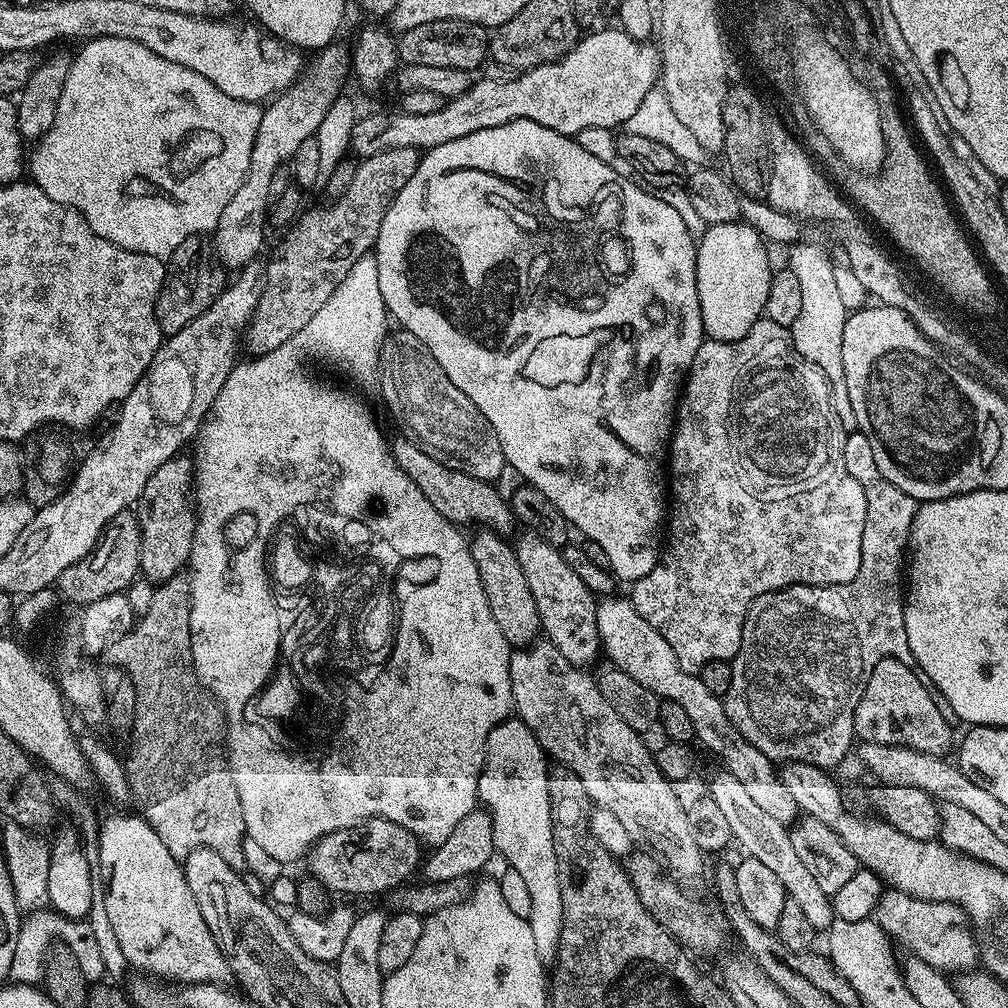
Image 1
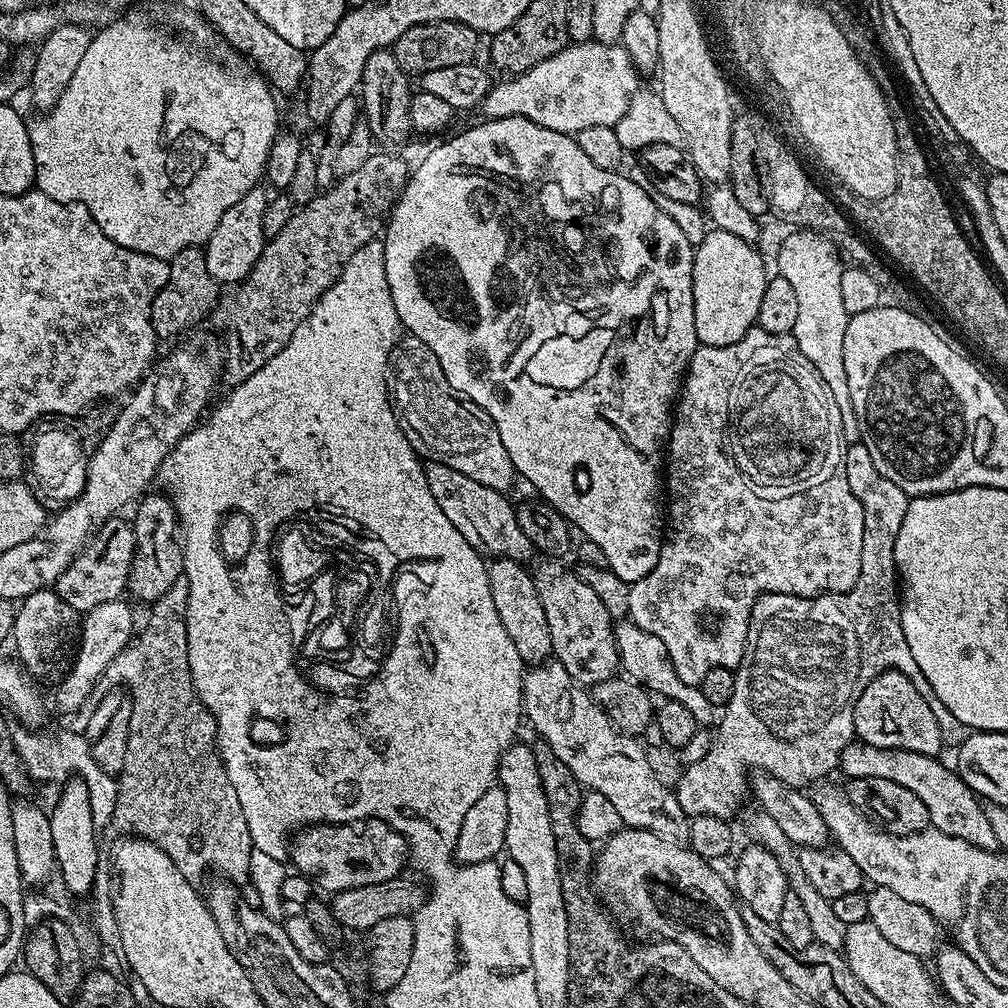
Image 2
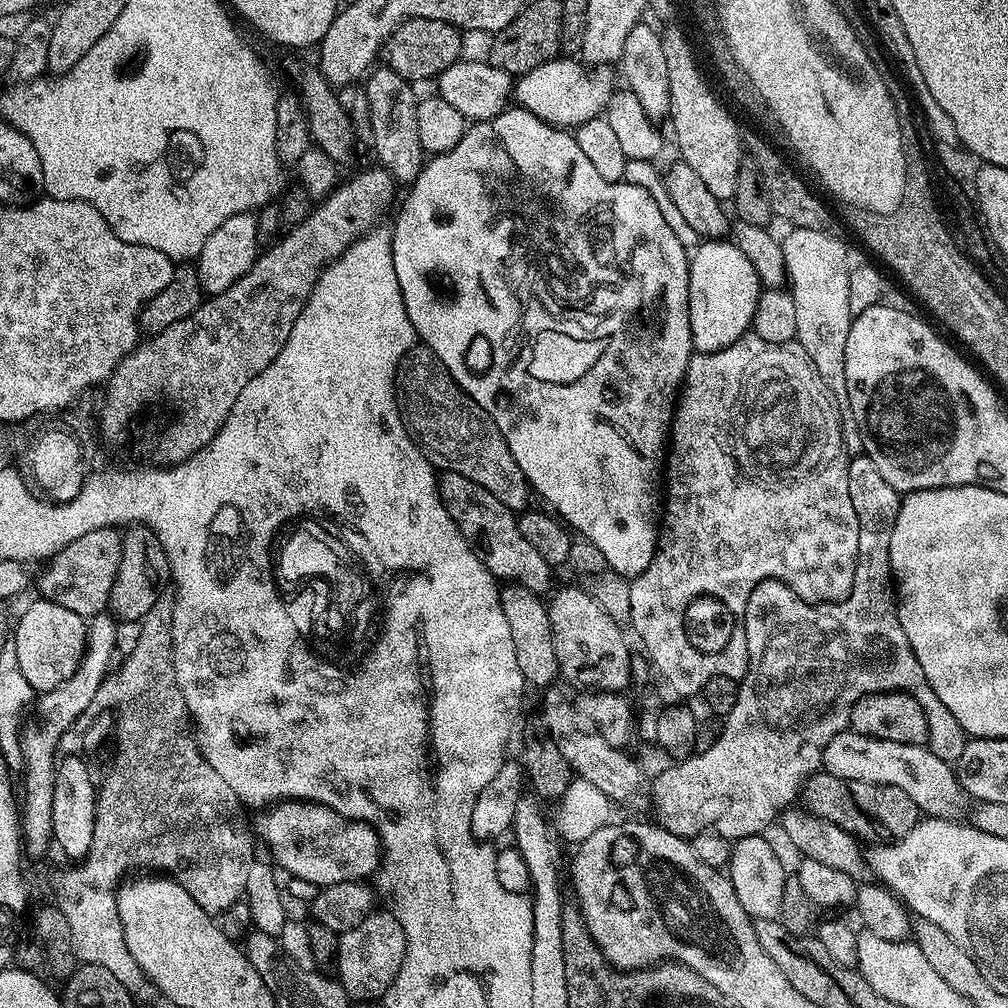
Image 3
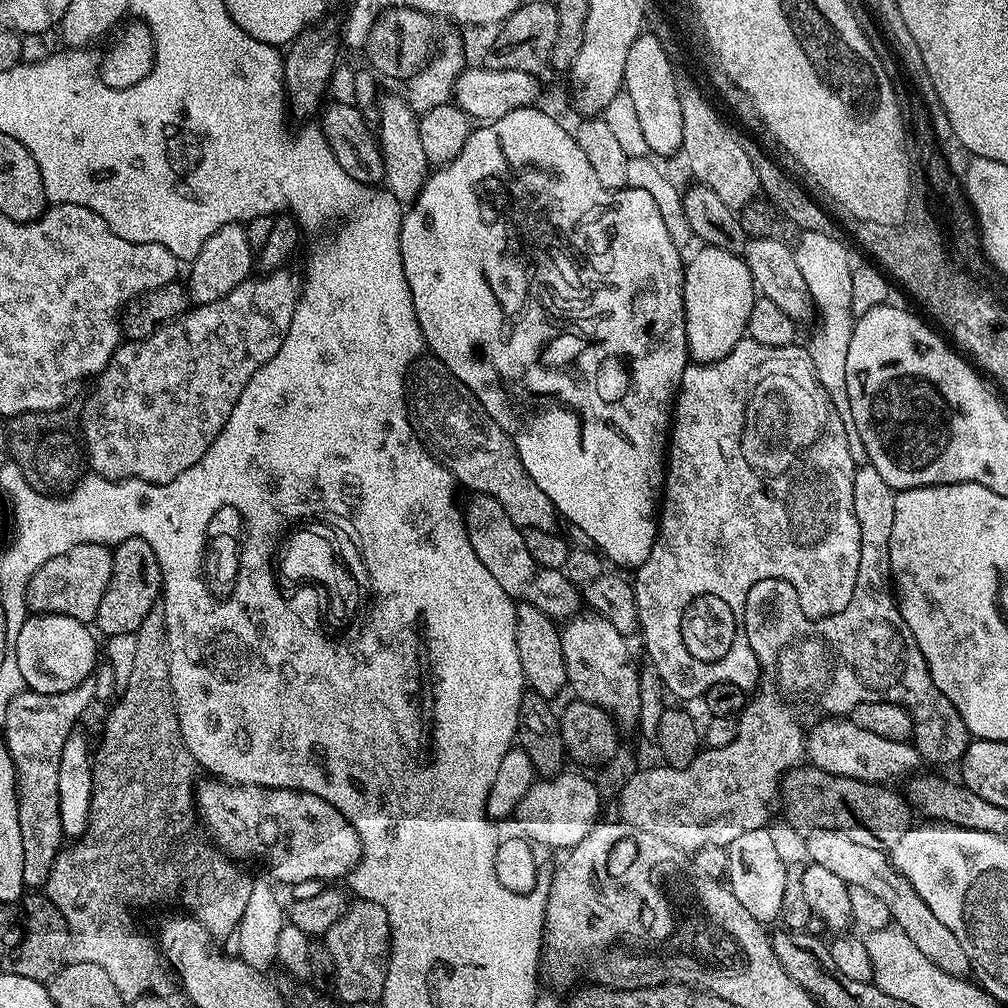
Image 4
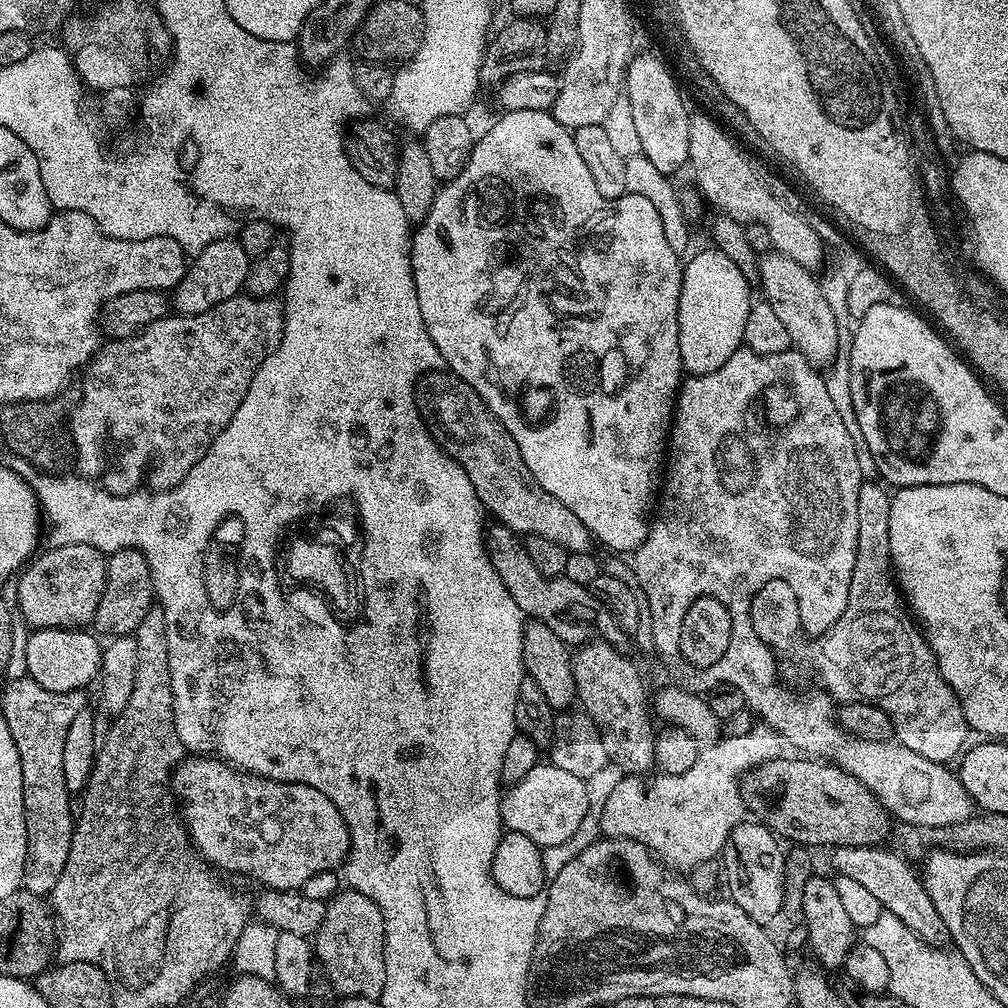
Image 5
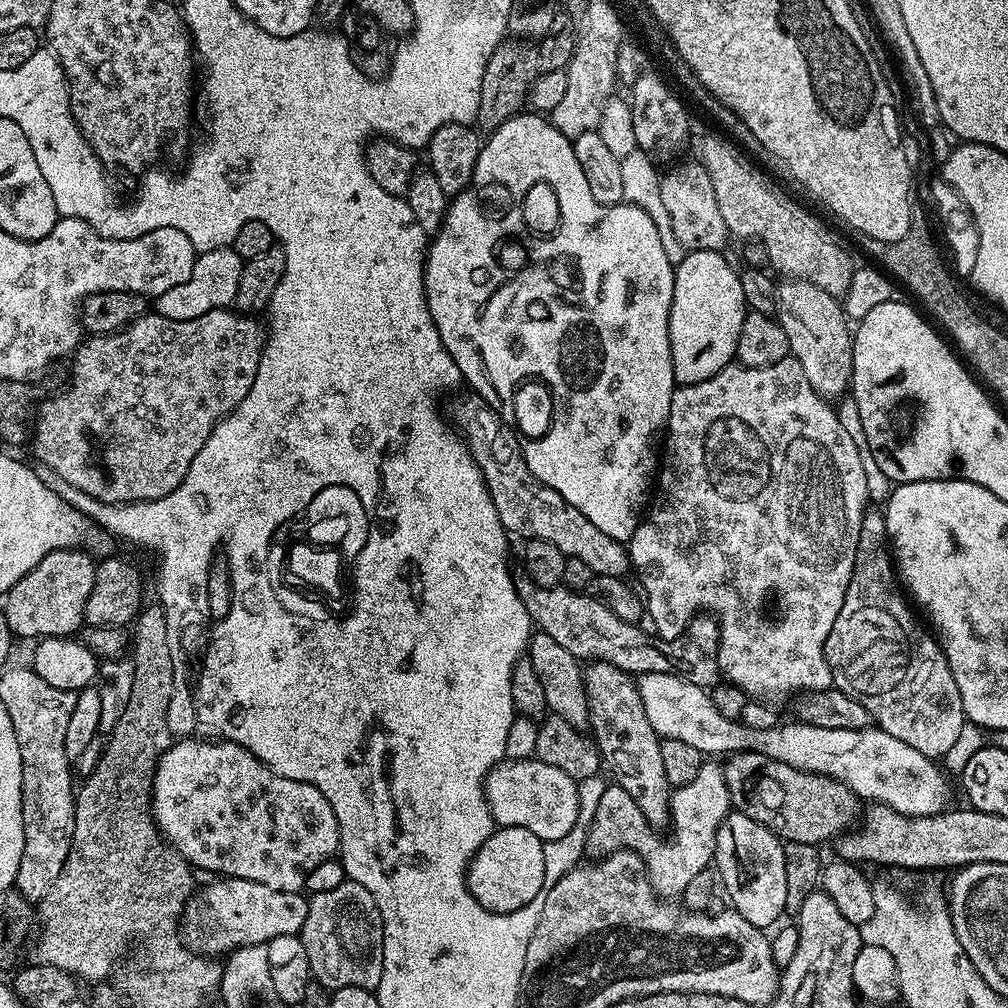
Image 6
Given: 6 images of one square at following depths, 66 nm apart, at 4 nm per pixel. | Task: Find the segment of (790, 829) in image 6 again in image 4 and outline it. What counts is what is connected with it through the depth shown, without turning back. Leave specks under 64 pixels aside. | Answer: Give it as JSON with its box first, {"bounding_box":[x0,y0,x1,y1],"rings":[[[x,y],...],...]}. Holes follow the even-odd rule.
{"bounding_box":[778,766,914,853],"rings":[[[797,766],[780,781],[778,804],[784,807],[784,820],[792,828],[844,832],[861,846],[891,853],[892,848],[902,842],[902,834],[914,824],[909,801],[905,797],[903,800],[892,788],[895,787],[830,774],[821,768]]]}

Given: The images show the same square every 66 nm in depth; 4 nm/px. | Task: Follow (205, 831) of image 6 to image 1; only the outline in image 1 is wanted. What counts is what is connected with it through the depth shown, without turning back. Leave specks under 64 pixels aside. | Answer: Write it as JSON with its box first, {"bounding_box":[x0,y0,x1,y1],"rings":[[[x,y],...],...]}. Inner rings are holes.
{"bounding_box":[306,816,422,896],"rings":[[[374,816],[364,823],[356,825],[355,829],[343,828],[334,834],[326,834],[306,857],[307,871],[316,876],[322,886],[326,886],[329,893],[341,892],[344,896],[380,896],[391,888],[399,889],[407,885],[413,879],[412,871],[419,869],[422,864],[420,856],[421,841],[406,826],[398,826],[398,822],[384,820],[380,816]]]}

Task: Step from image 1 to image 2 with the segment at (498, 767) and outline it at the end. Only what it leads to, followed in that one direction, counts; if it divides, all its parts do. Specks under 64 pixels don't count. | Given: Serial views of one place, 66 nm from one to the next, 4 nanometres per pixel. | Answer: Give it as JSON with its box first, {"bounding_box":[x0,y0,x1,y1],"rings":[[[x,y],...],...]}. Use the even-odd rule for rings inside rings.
{"bounding_box":[498,742,566,920],"rings":[[[512,742],[500,755],[498,784],[506,794],[506,838],[504,852],[507,859],[524,864],[522,874],[528,880],[526,888],[532,888],[532,908],[560,908],[560,920],[564,920],[566,902],[560,904],[562,882],[556,884],[558,854],[554,850],[554,830],[550,830],[550,814],[546,806],[546,794],[542,794],[542,778],[538,778],[538,764],[526,743]]]}

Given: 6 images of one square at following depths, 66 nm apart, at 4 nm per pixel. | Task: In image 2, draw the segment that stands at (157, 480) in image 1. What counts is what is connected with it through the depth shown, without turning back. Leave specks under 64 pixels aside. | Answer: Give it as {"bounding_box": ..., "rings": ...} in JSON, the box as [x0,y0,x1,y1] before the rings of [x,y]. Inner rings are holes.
{"bounding_box":[127,495,184,602],"rings":[[[145,495],[135,505],[136,517],[130,523],[134,530],[134,556],[130,562],[127,591],[132,592],[133,601],[155,602],[170,590],[174,581],[181,579],[184,570],[184,554],[178,539],[178,521],[176,508],[167,495]]]}

